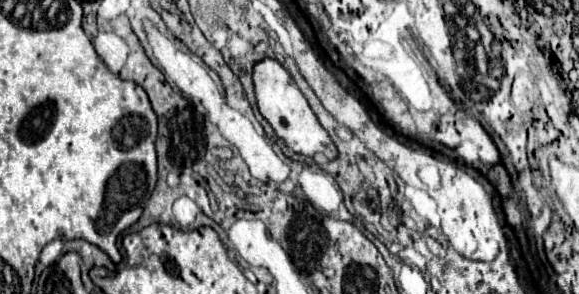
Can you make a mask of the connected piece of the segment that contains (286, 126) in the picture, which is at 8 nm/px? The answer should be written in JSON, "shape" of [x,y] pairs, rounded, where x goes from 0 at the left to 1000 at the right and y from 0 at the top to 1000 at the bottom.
{"shape":[[[465,194],[444,207],[437,228],[437,289],[440,289],[444,364],[447,364],[451,391],[465,412],[465,425],[472,432],[478,466],[485,466],[499,507],[506,507],[509,520],[530,527],[530,534],[558,520],[565,541],[575,541],[582,527],[582,507],[579,507],[572,466],[551,425],[530,337],[523,330],[523,316],[509,289],[499,241],[482,207],[465,201]]]}

